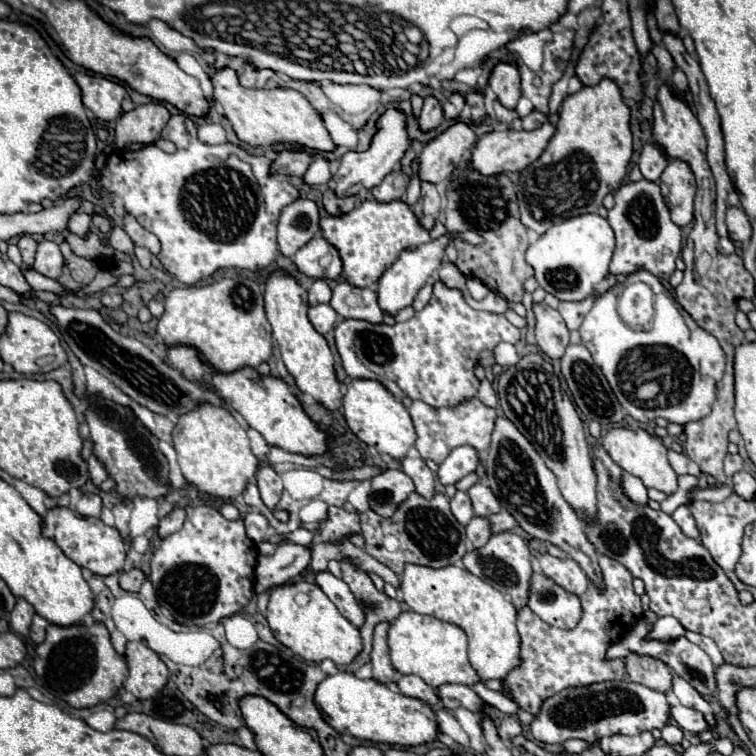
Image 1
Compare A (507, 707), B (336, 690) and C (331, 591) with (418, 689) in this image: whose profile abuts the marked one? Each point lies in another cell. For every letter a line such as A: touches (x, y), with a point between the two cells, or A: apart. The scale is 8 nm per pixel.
A: apart
B: touches (413, 697)
C: apart

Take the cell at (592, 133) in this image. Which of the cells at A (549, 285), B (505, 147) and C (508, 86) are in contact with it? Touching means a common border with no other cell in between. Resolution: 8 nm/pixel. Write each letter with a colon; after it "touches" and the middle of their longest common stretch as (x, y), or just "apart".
A: touches (566, 218)
B: touches (544, 149)
C: apart

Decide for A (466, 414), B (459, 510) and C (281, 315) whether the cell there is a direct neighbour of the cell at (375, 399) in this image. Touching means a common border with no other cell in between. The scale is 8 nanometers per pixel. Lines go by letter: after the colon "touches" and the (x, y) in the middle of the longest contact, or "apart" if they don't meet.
A: touches (413, 426)
B: apart
C: touches (341, 400)

